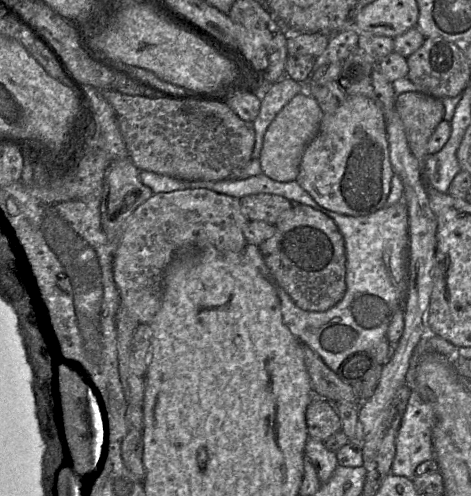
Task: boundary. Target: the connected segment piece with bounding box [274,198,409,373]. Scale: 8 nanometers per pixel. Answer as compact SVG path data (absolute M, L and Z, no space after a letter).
M404 198L392 206L365 216L347 216L326 209L344 238L346 252L346 292L344 297L326 311L306 311L299 308L279 285L274 285L280 299L284 323L300 342L310 347L331 369L337 373L342 362L354 353L370 351L382 340L387 339L387 329L398 308L403 308L408 288L408 239L409 217Z

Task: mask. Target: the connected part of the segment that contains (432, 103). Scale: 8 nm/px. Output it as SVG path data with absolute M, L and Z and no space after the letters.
M414 91L398 95L395 108L403 123L409 148L422 167L429 156L428 141L444 120L444 106L441 100Z

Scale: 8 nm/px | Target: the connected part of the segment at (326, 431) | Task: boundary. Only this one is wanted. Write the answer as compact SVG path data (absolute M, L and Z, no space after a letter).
M314 397L306 409L306 423L311 438L324 441L336 432L341 431L339 415L329 401Z

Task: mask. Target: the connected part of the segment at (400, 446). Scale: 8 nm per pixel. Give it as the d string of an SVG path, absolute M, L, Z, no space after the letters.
M413 387L397 434L391 474L412 479L419 464L435 458L432 445L434 425L432 406Z

